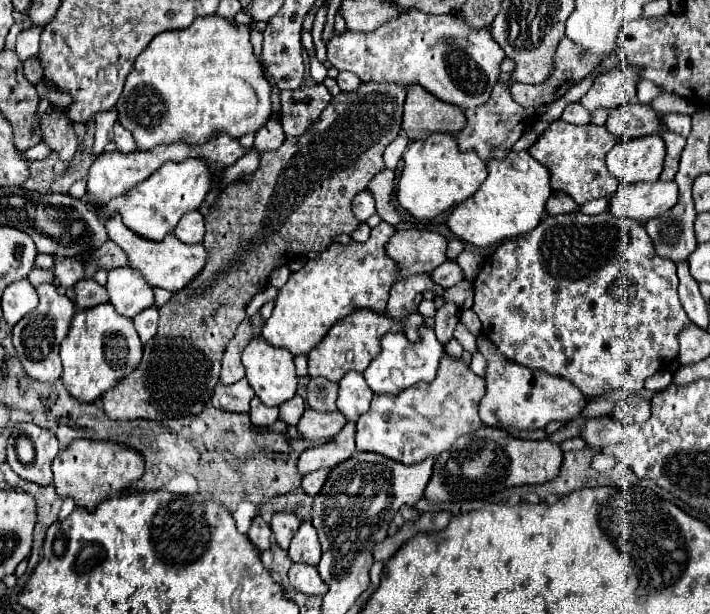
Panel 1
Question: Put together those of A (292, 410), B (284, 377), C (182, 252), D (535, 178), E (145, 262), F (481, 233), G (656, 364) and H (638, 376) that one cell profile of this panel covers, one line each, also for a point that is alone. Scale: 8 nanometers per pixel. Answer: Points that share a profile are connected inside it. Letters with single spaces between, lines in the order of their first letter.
A
B
C E
D F
G H

